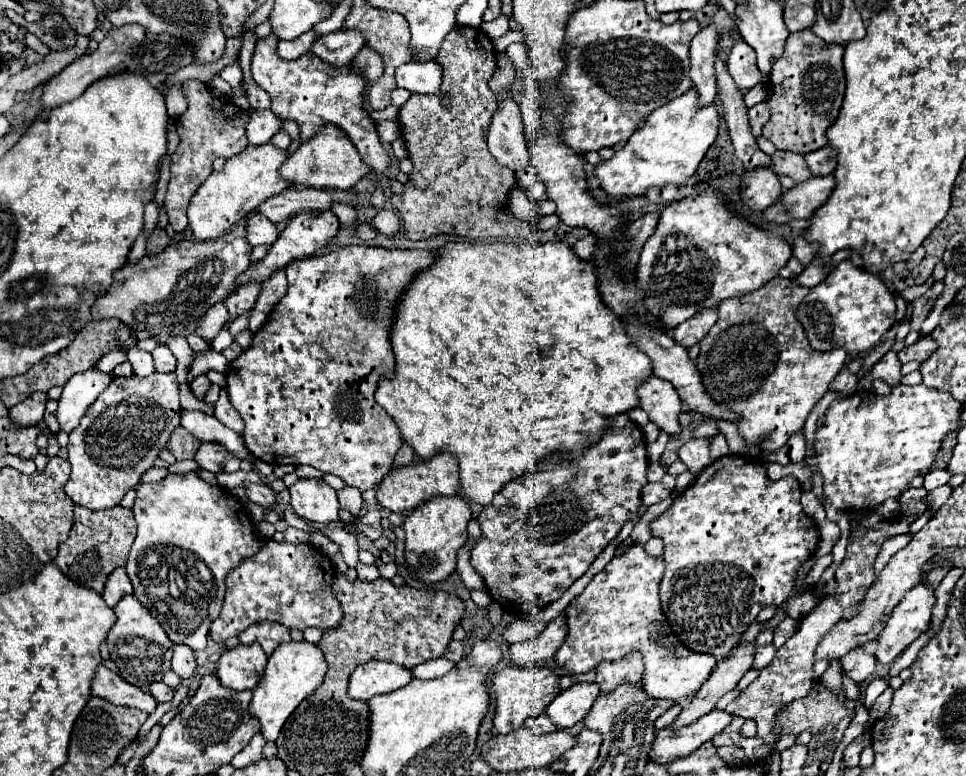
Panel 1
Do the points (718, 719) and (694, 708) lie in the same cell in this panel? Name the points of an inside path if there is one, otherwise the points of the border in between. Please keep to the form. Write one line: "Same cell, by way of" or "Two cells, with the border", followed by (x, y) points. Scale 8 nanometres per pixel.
Two cells, with the border (669, 727), (675, 730), (689, 726), (715, 709)

